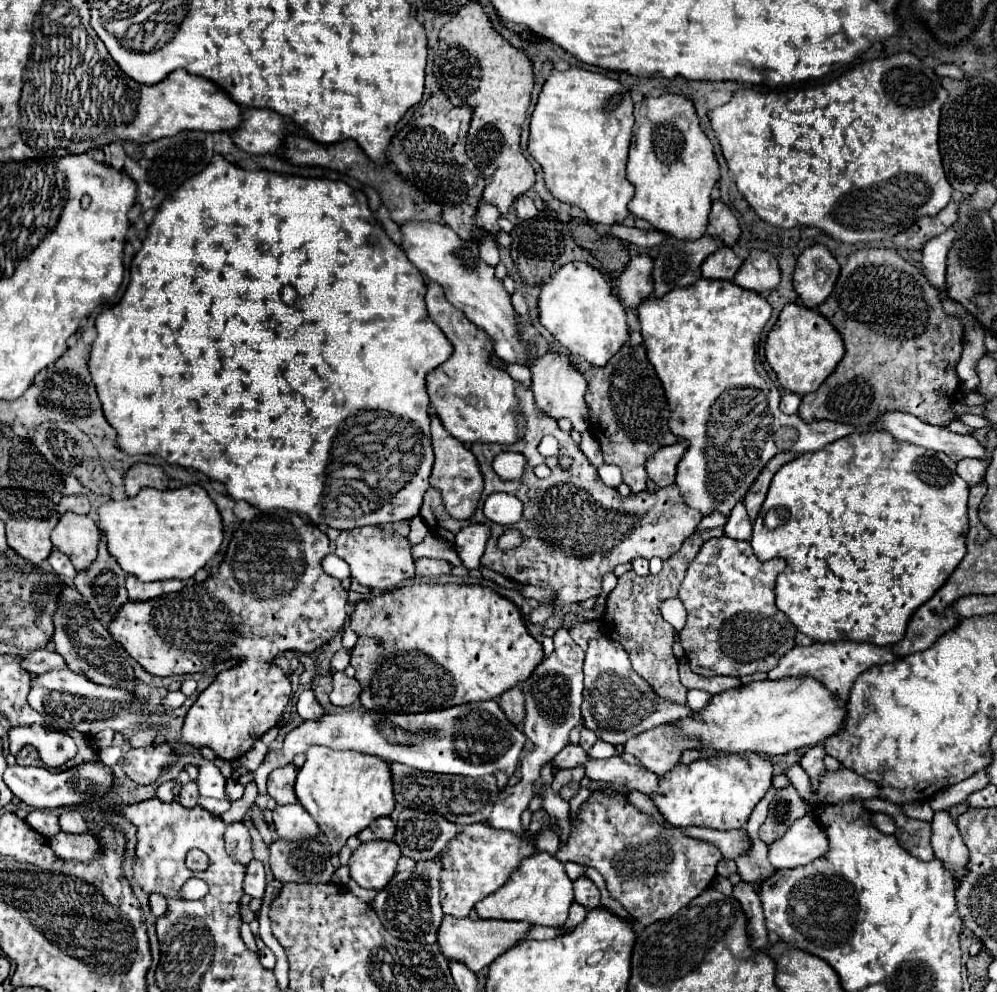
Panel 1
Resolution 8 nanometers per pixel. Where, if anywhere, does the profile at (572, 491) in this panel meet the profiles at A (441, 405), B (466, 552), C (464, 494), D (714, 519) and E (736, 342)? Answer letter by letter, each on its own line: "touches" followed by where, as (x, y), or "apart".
A: touches (516, 397)
B: touches (484, 550)
C: touches (478, 466)
D: touches (699, 523)
E: touches (686, 503)

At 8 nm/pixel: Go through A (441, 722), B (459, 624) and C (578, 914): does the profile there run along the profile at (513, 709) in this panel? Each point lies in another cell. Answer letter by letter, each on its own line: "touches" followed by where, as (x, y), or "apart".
A: touches (504, 713)
B: touches (506, 690)
C: apart

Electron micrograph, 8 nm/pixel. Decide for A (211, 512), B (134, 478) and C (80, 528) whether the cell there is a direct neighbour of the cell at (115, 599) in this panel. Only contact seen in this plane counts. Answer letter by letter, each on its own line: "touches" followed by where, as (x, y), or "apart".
A: touches (113, 555)
B: apart
C: touches (96, 555)

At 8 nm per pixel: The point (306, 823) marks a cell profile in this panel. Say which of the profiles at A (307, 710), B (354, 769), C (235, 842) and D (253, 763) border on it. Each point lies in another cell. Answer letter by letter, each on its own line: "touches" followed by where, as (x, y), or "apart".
A: apart
B: touches (310, 815)
C: apart
D: apart

